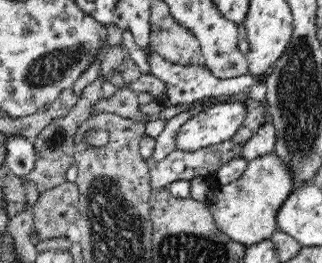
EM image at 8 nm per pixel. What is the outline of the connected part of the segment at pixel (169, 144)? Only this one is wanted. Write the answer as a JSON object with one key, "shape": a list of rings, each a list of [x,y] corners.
{"shape":[[[226,94],[223,99],[214,98],[214,100],[204,100],[192,103],[188,109],[181,111],[171,119],[165,122],[164,128],[161,130],[158,138],[156,139],[156,148],[152,154],[152,163],[161,162],[168,154],[178,150],[177,134],[180,132],[182,125],[189,121],[193,116],[200,114],[212,105],[218,103],[230,102],[232,94]]]}

